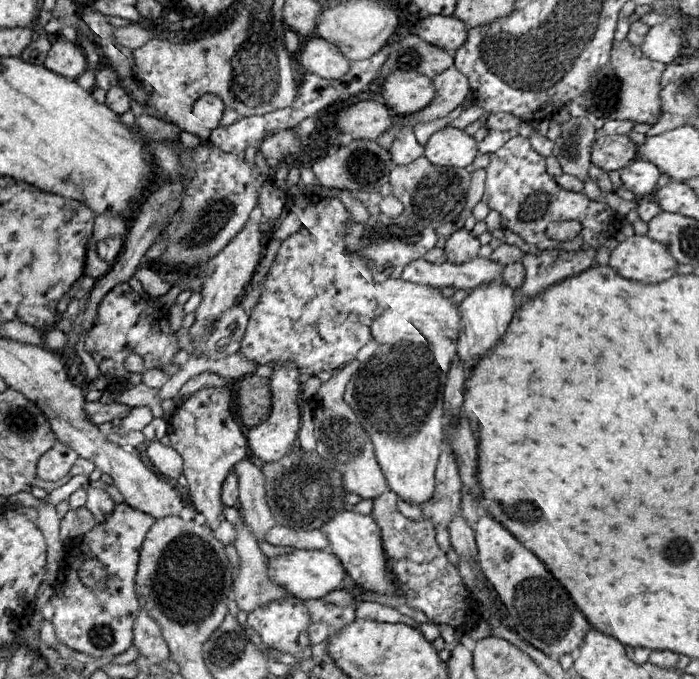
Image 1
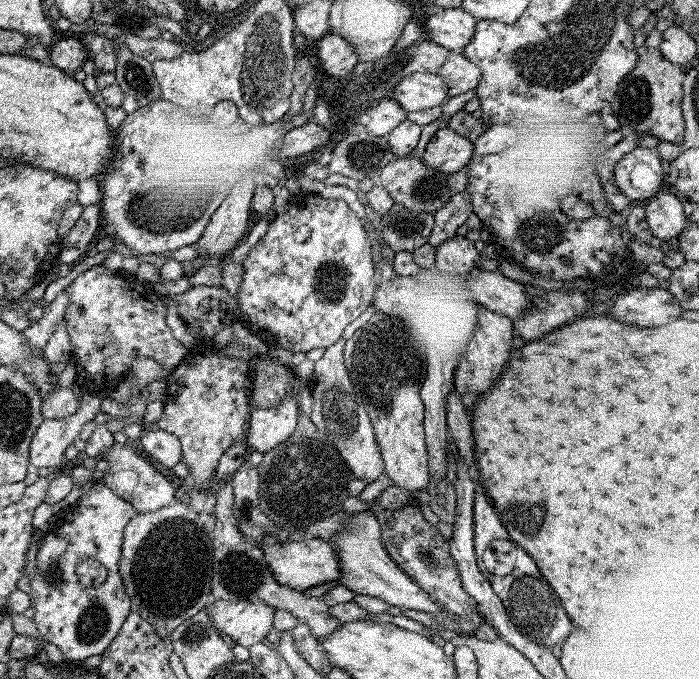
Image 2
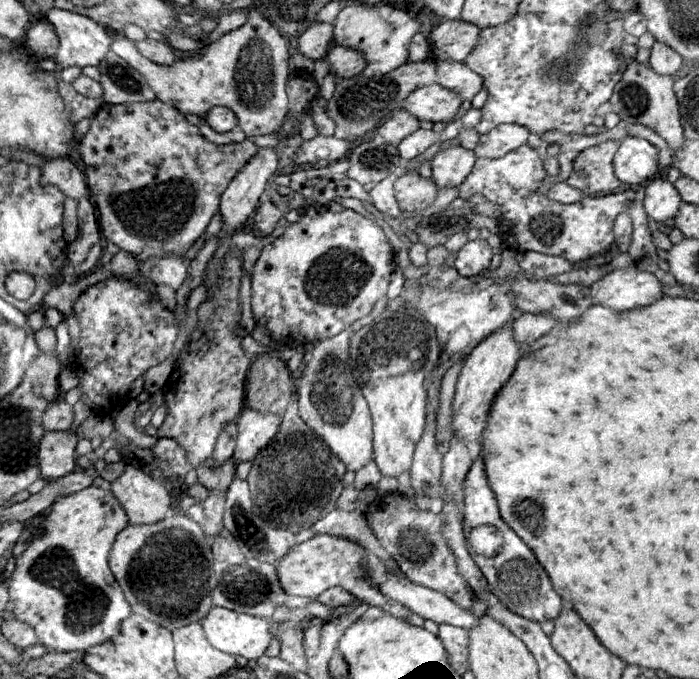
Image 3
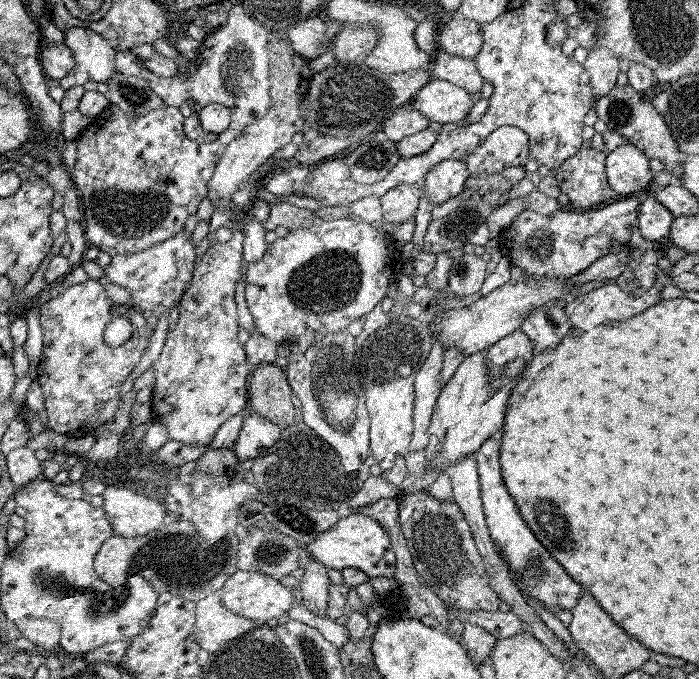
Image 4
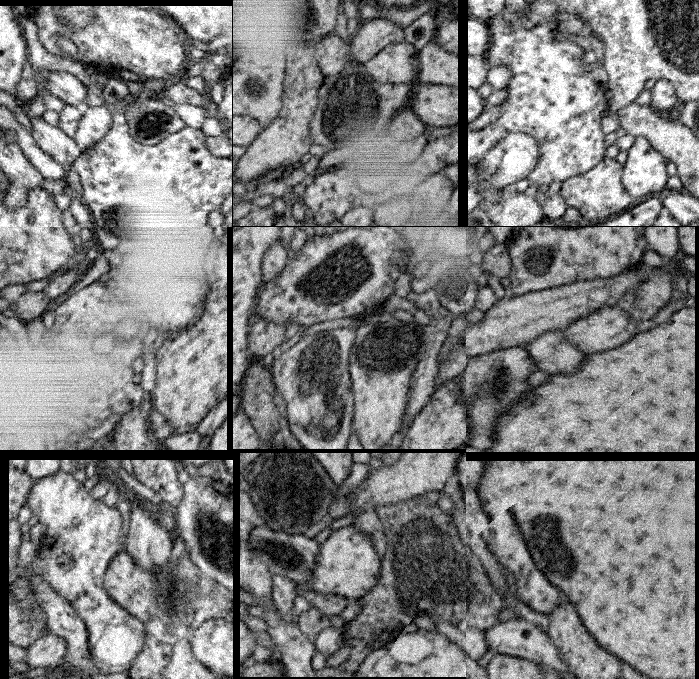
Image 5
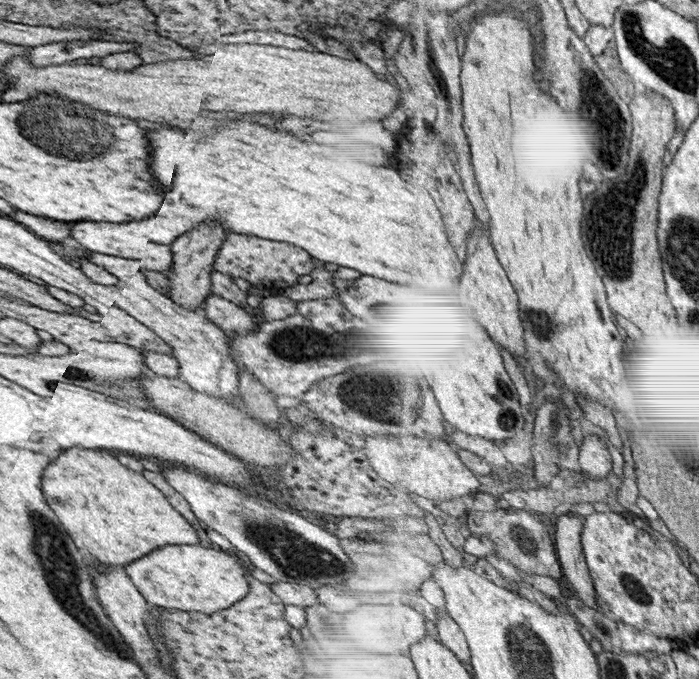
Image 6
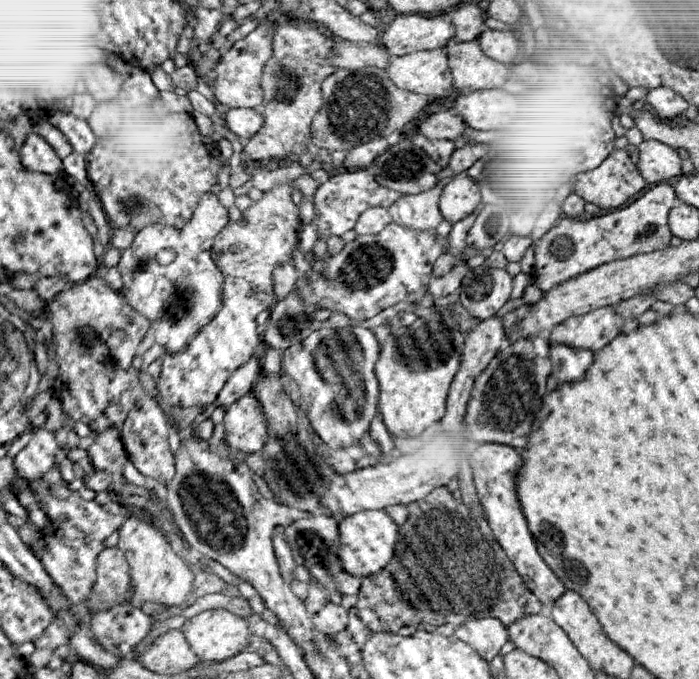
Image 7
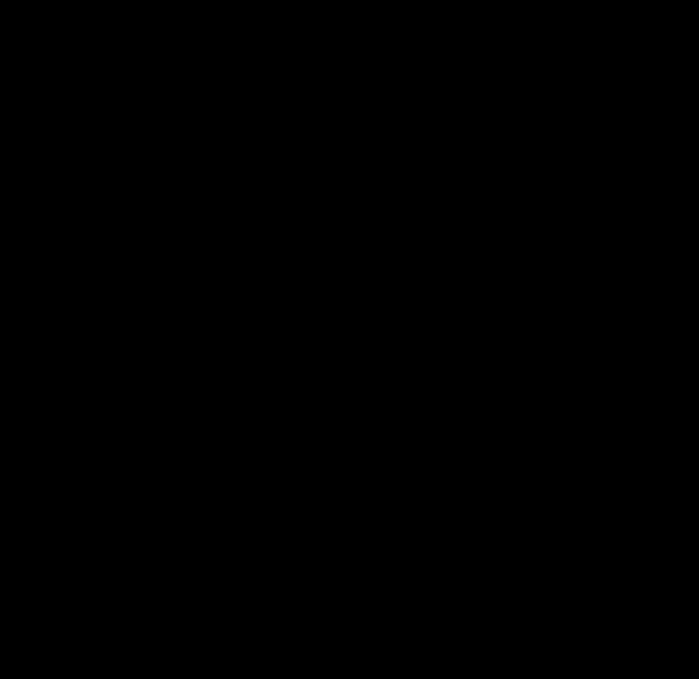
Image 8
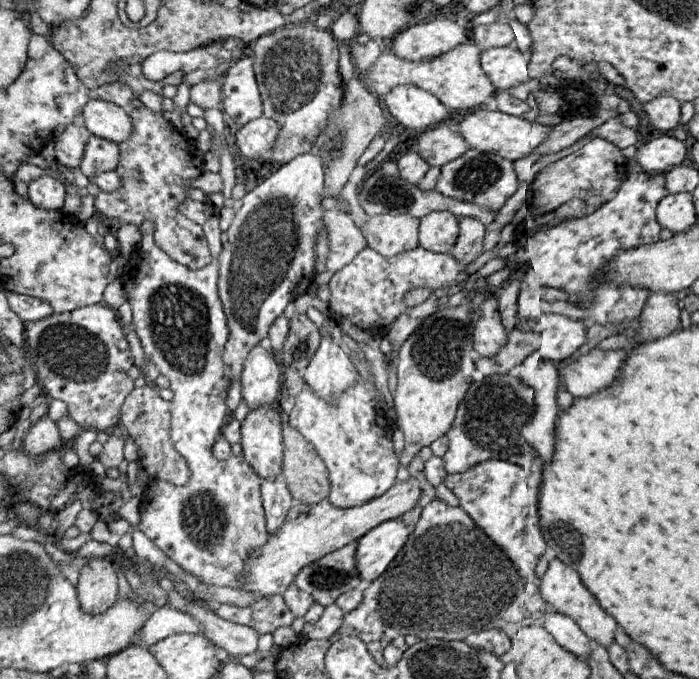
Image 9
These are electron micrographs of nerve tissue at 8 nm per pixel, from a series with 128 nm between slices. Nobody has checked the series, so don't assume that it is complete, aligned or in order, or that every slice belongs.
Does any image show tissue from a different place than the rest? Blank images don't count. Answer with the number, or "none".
6

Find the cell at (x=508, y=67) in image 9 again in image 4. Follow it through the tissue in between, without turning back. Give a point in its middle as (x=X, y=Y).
(x=463, y=38)

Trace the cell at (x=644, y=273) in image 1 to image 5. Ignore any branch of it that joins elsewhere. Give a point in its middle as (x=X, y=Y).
(x=610, y=328)

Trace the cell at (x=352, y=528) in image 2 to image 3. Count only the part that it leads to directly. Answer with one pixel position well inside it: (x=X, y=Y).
(x=432, y=605)

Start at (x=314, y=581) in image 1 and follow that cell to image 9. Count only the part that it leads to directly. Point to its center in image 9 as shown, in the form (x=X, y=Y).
(x=374, y=555)

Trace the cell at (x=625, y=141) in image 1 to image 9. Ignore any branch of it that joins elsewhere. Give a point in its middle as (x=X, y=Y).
(x=662, y=154)

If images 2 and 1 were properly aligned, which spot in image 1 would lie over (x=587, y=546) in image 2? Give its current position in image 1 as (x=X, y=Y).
(x=587, y=527)

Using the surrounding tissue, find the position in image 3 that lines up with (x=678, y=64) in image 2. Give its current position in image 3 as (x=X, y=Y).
(x=668, y=66)

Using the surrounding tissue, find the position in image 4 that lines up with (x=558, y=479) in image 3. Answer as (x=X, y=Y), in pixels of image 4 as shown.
(x=568, y=471)

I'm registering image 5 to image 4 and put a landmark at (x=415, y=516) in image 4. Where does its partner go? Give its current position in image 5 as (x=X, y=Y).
(x=394, y=533)

